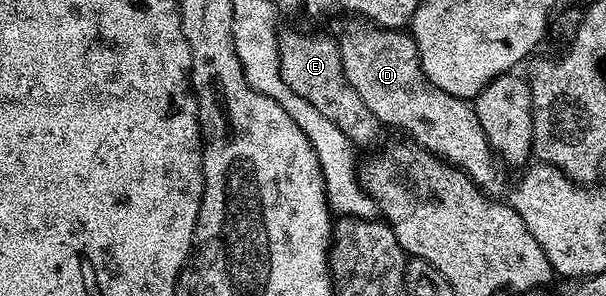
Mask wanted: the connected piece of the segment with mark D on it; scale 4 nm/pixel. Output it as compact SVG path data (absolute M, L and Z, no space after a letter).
M363 25L360 31L351 31L344 39L338 40L341 53L341 65L345 69L345 77L349 77L349 85L357 89L357 97L369 105L369 109L379 118L384 128L396 127L404 131L406 138L416 147L423 147L430 155L443 160L444 163L463 171L465 176L483 191L490 191L499 177L497 157L481 129L474 106L466 99L458 99L445 89L437 89L429 77L421 69L421 61L417 53L417 45L410 34L403 29L388 29L374 25Z

